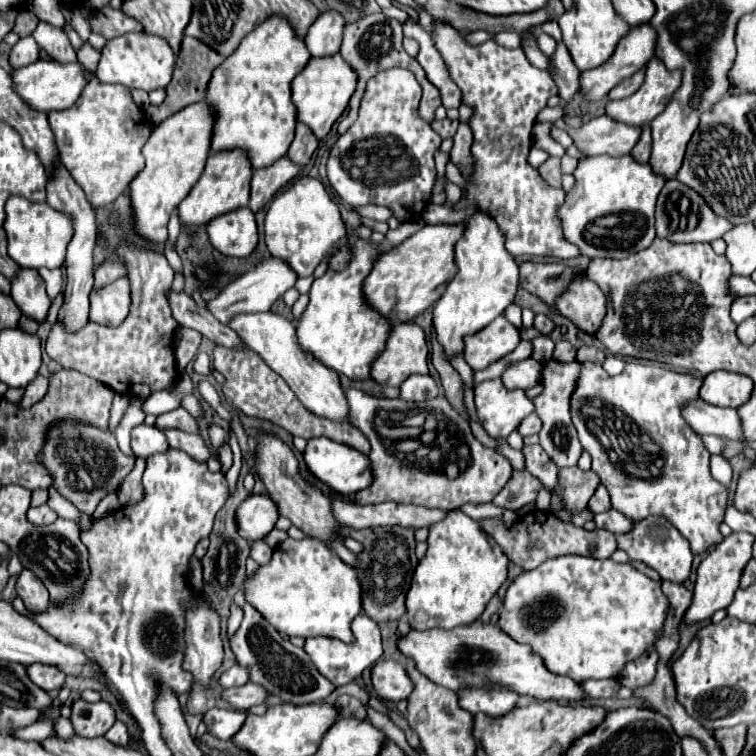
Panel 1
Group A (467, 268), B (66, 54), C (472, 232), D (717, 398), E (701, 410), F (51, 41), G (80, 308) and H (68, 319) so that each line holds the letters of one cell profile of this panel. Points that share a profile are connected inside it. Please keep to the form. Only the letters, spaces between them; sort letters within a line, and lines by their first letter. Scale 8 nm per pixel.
A C
B F
D
E
G H

